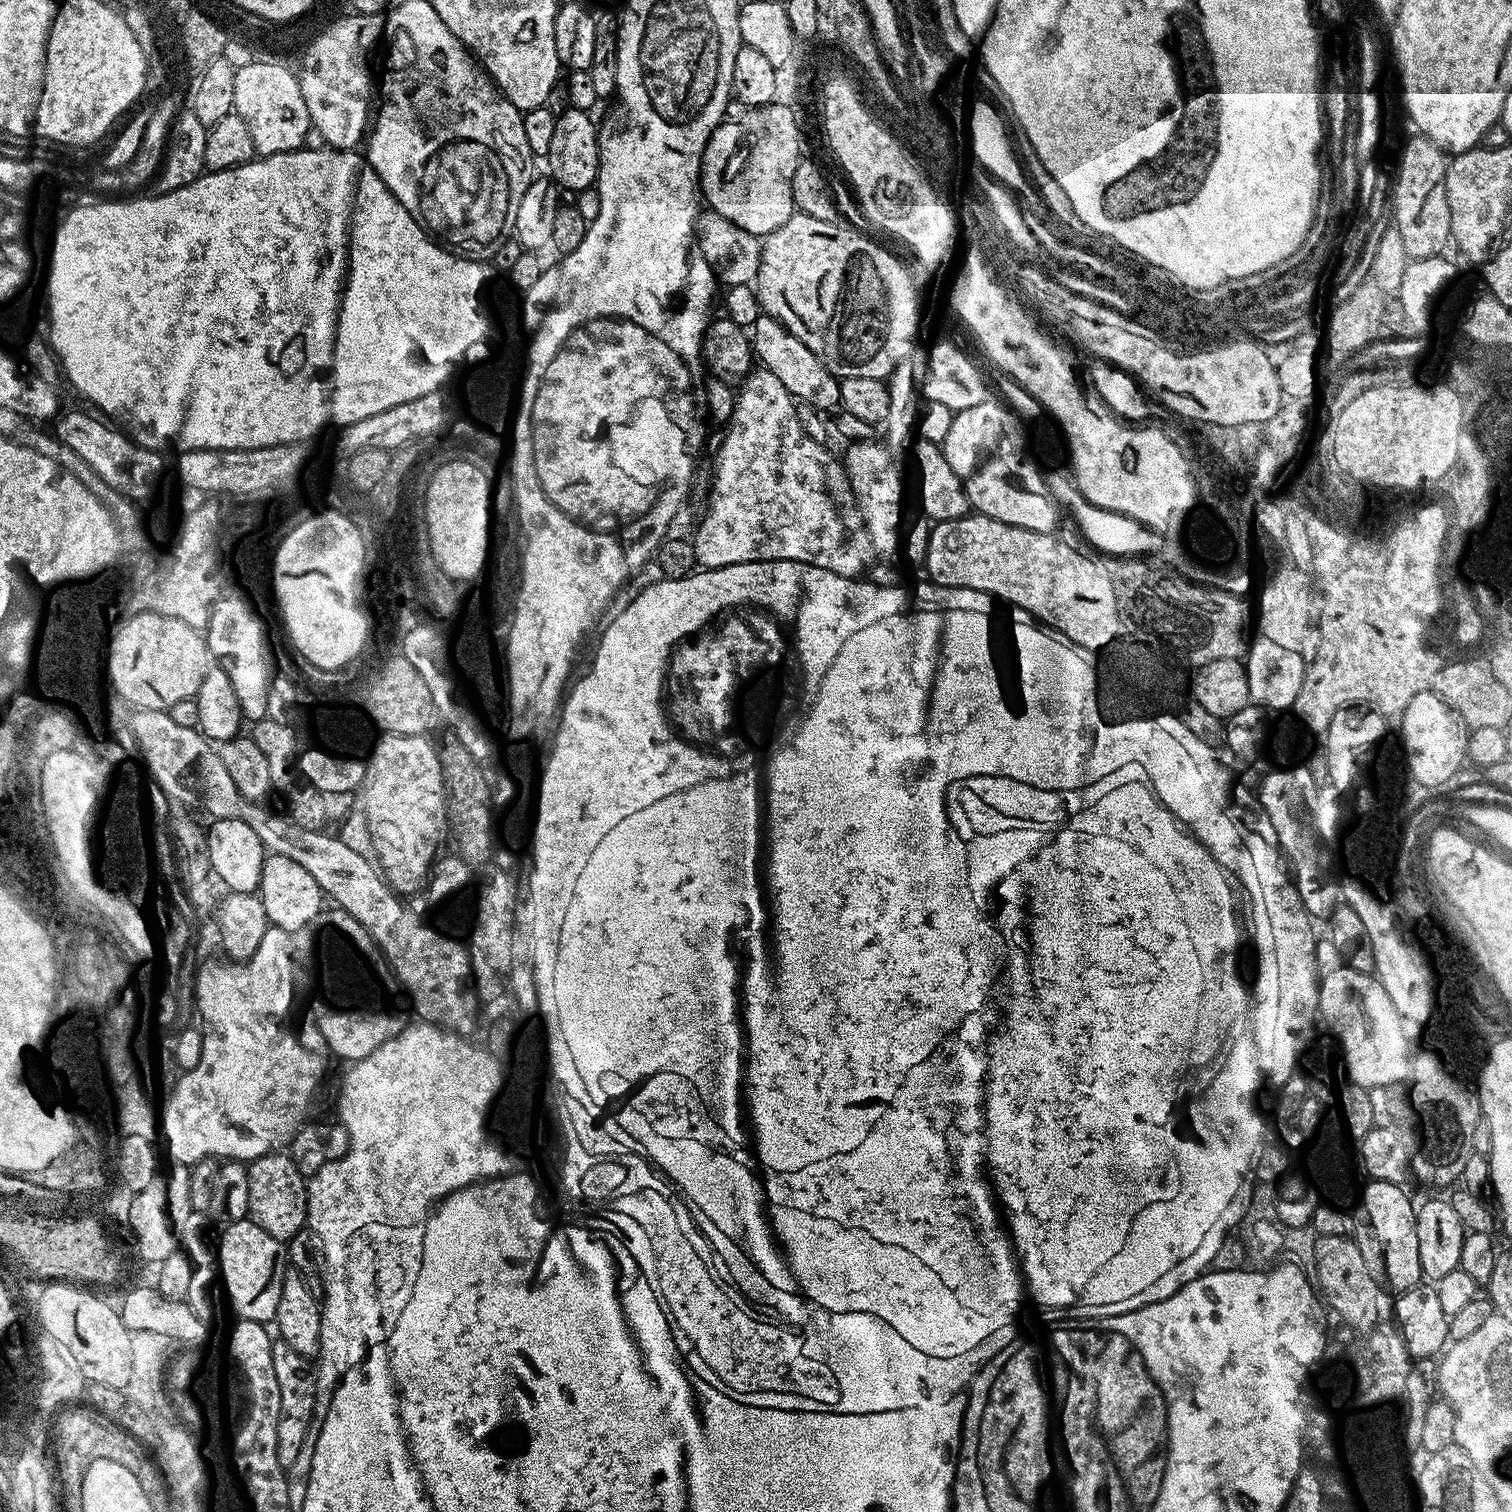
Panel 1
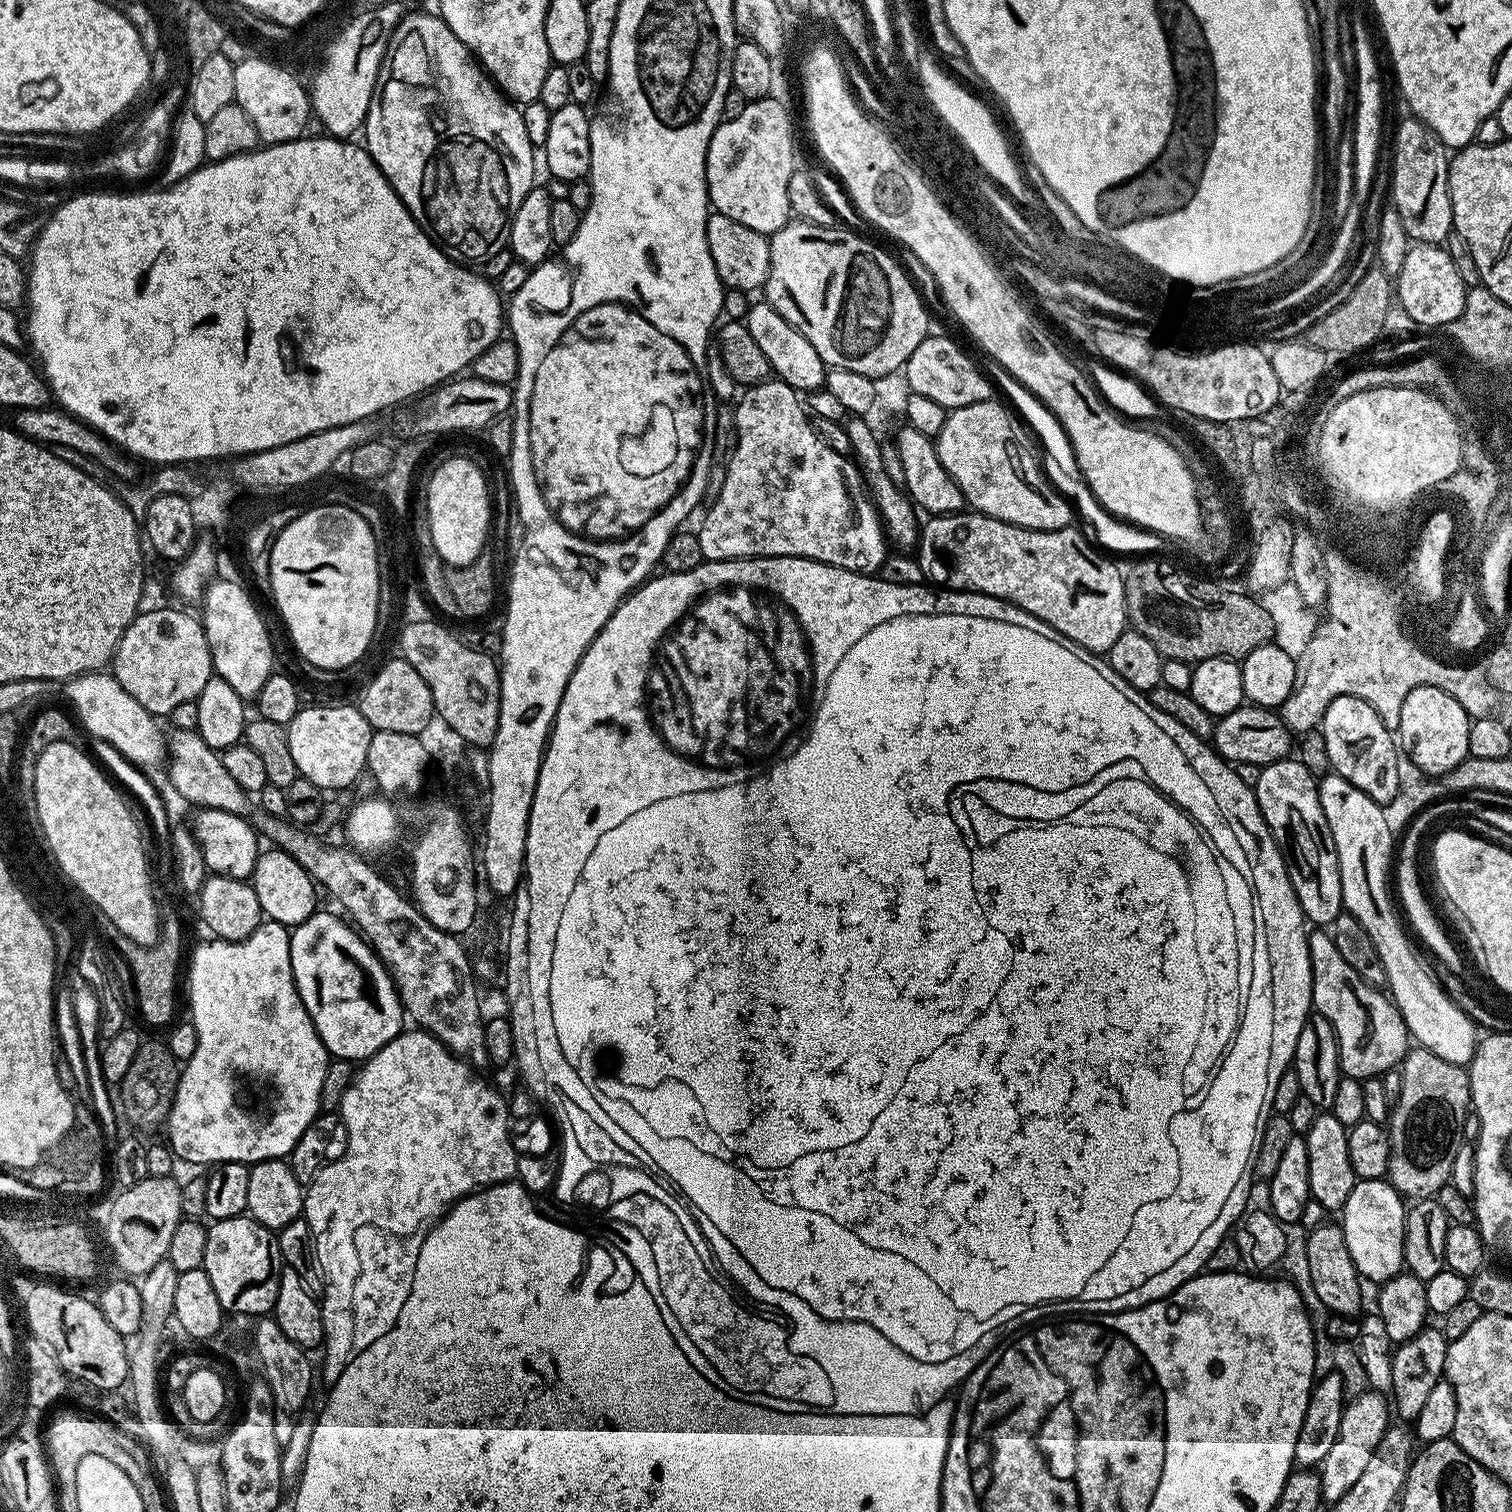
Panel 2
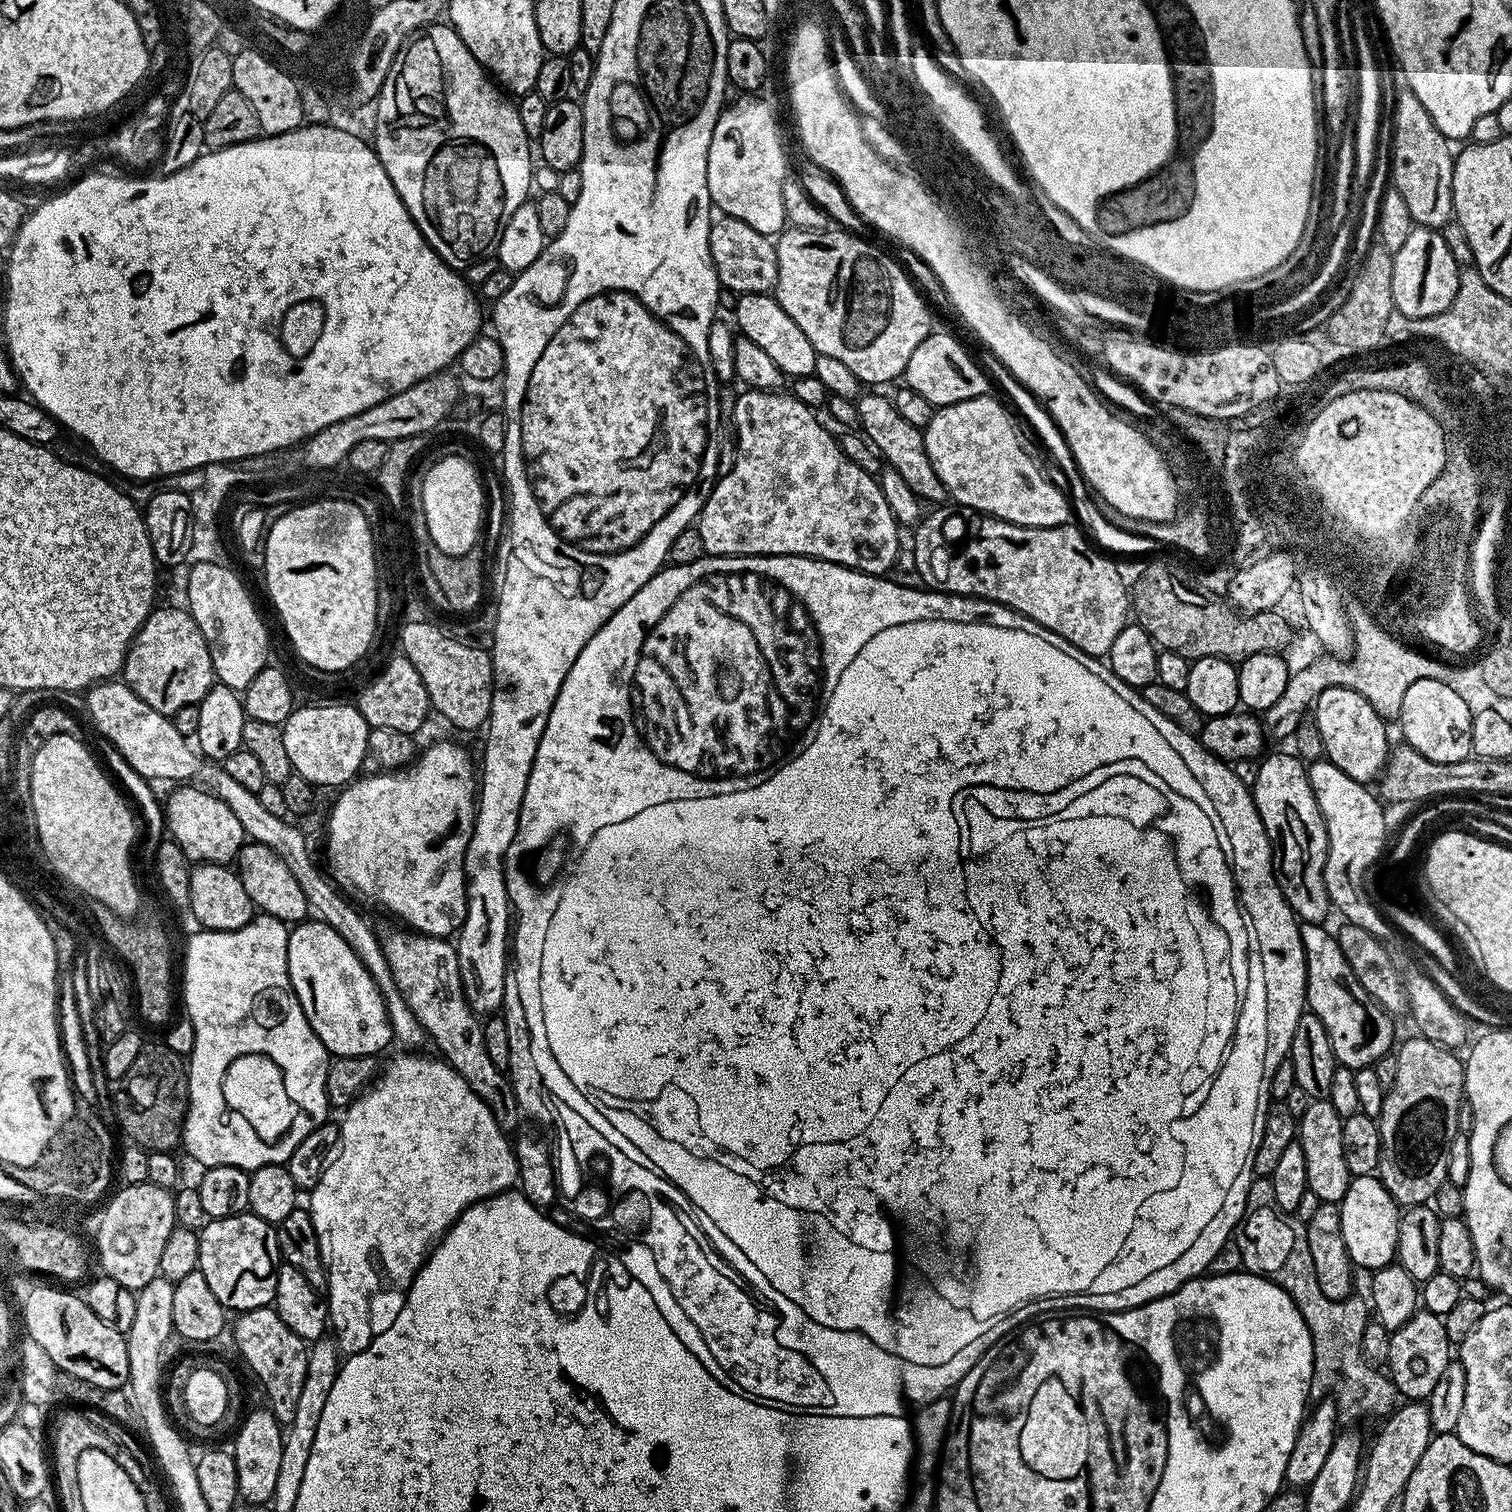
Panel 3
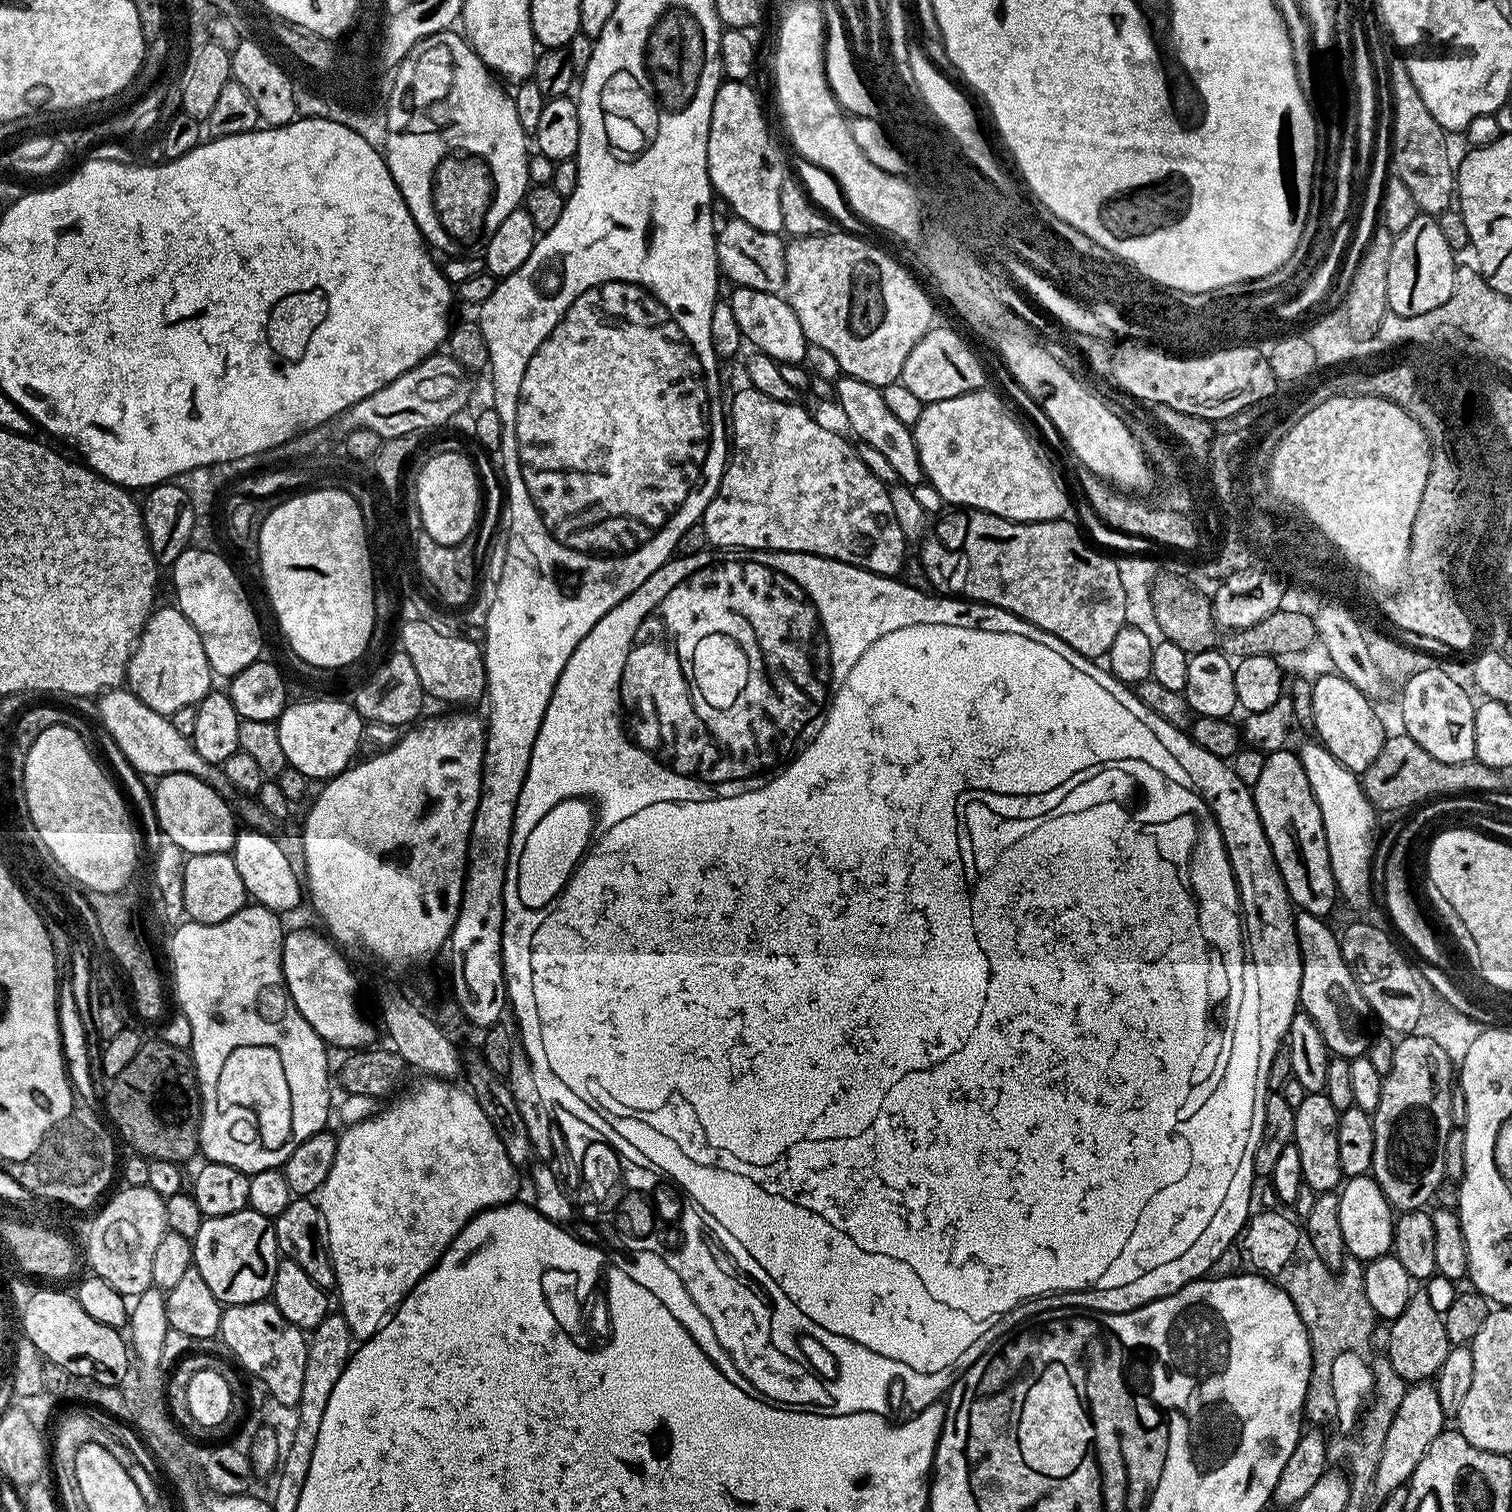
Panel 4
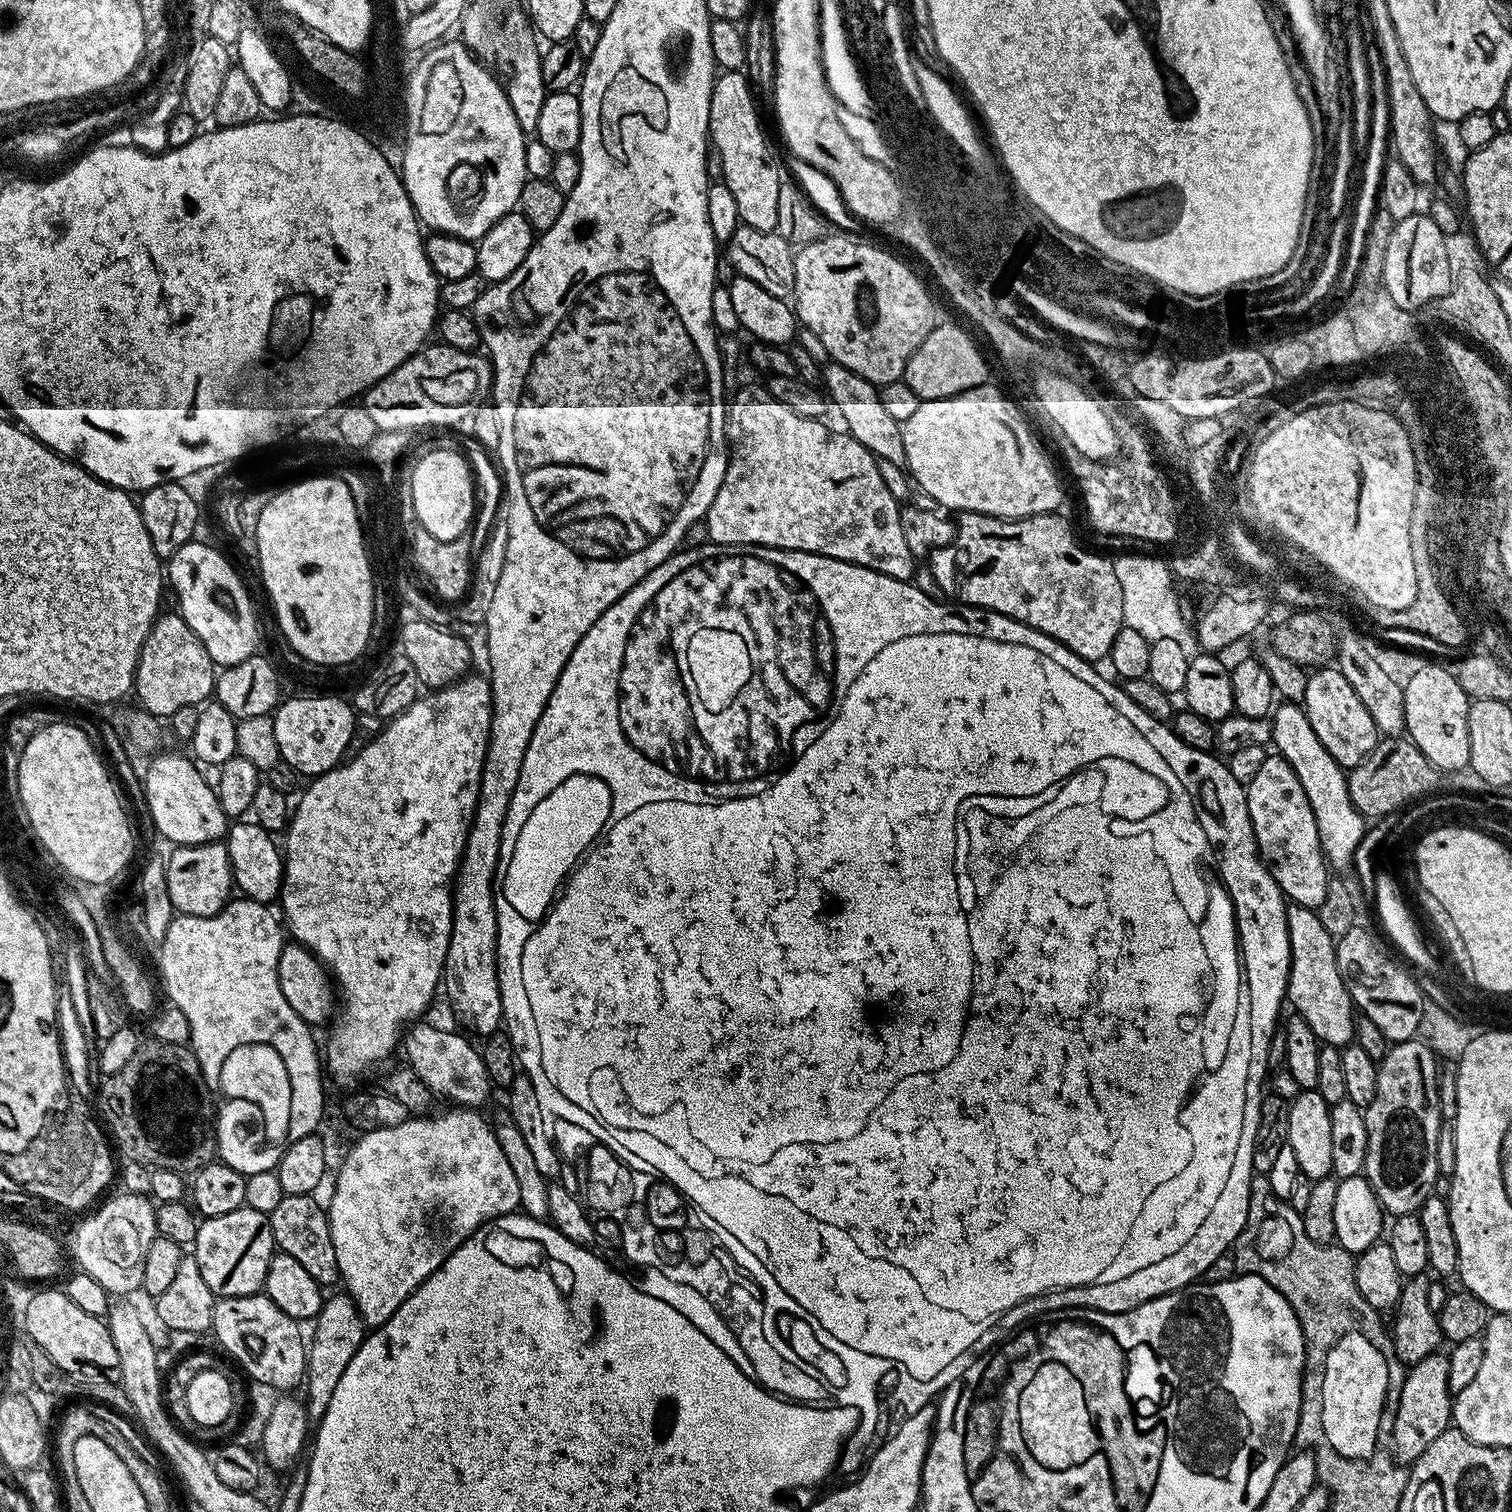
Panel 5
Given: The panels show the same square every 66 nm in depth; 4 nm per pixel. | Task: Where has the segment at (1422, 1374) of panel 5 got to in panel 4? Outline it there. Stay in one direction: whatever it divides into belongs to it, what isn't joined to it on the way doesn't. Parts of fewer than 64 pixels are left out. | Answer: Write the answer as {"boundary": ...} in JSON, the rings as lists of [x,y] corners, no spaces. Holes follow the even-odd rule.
{"boundary":[[[1413,1383],[1400,1401],[1393,1422],[1386,1433],[1371,1491],[1377,1492],[1380,1498],[1388,1498],[1399,1493],[1396,1491],[1399,1488],[1401,1491],[1407,1485],[1418,1462],[1422,1462],[1426,1450],[1430,1450],[1430,1442],[1434,1442],[1434,1438],[1438,1438],[1440,1433],[1445,1431],[1444,1423],[1446,1423],[1446,1417],[1442,1410],[1442,1402],[1438,1402],[1435,1383]]]}

